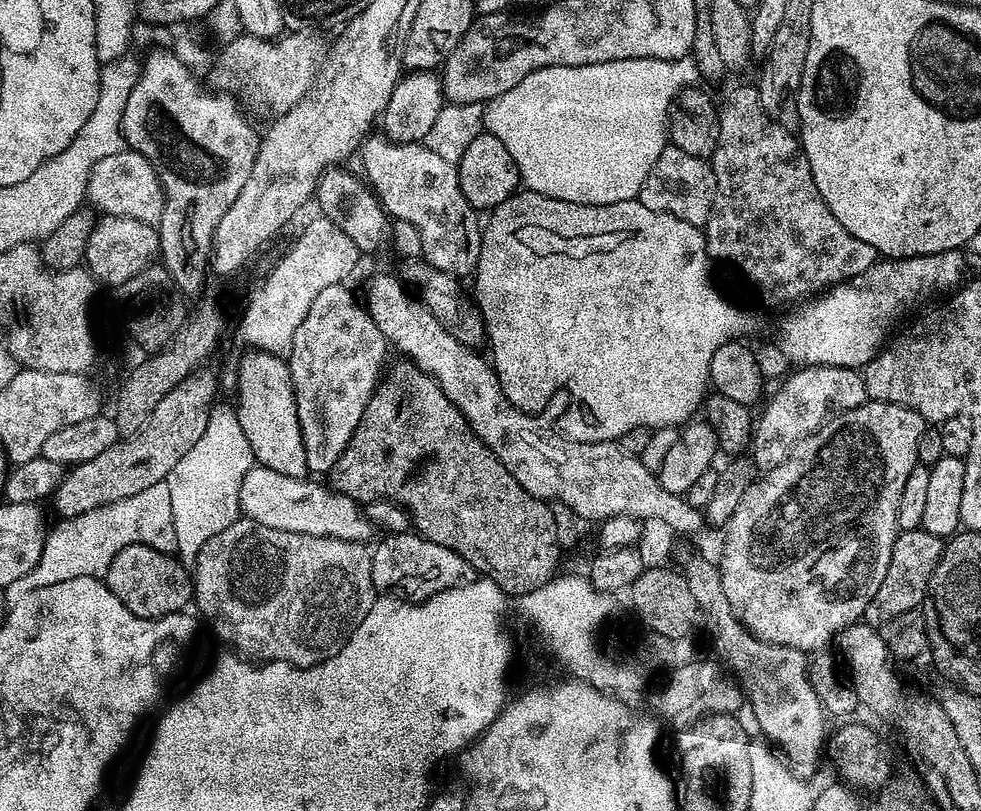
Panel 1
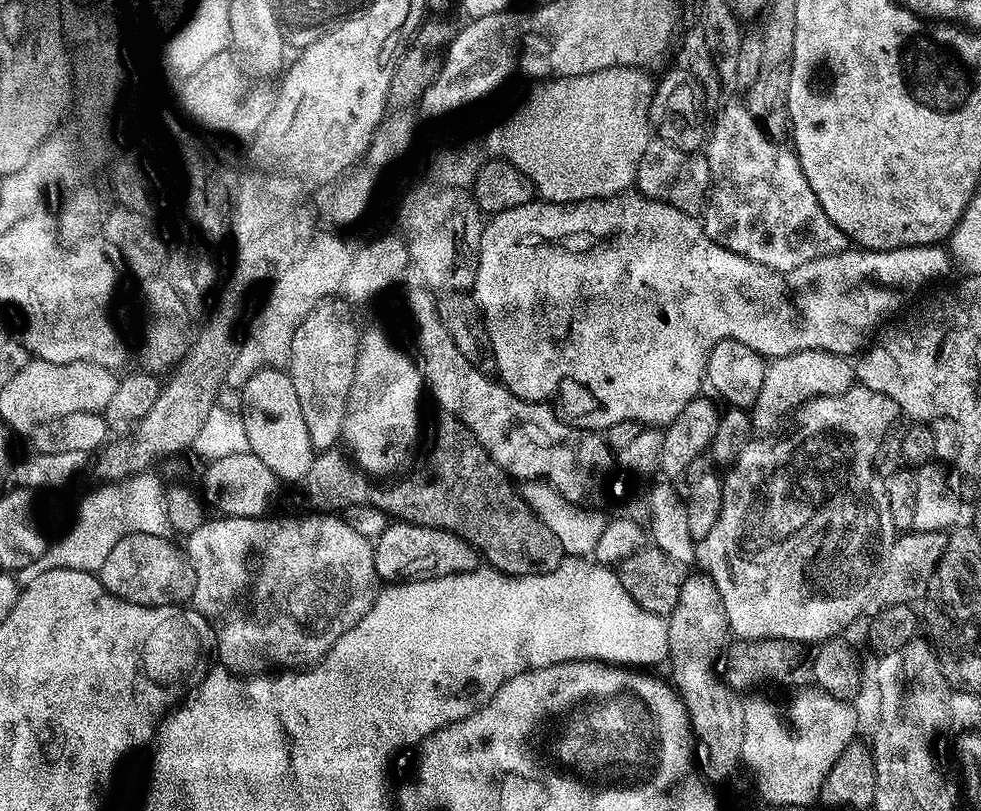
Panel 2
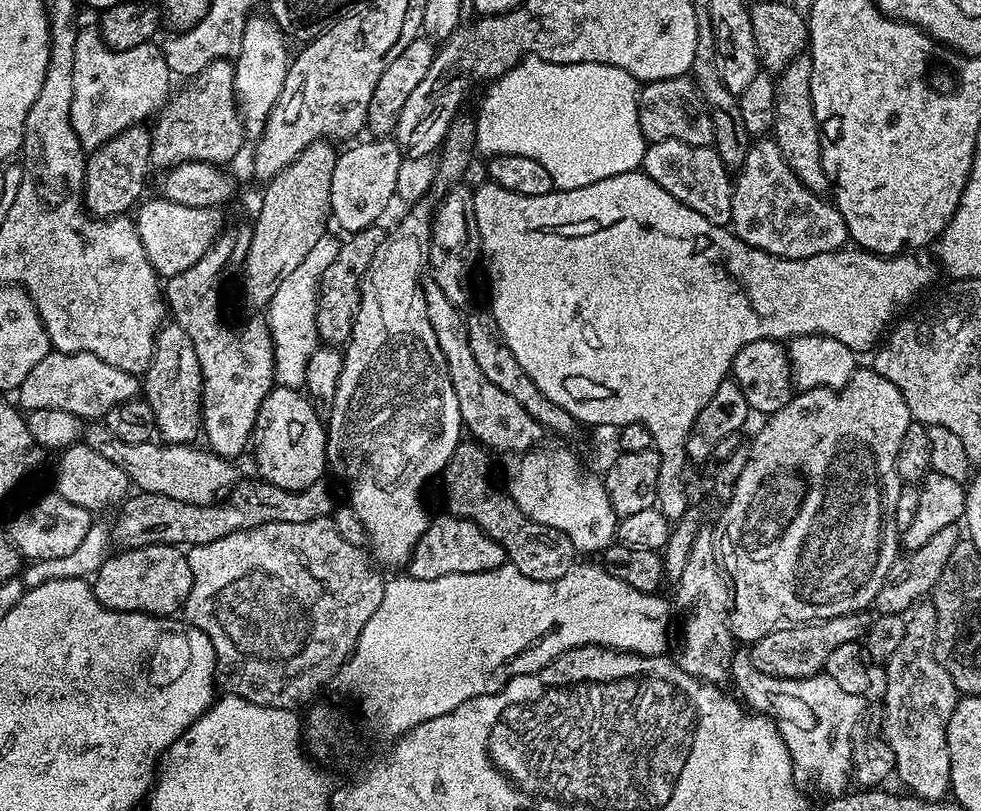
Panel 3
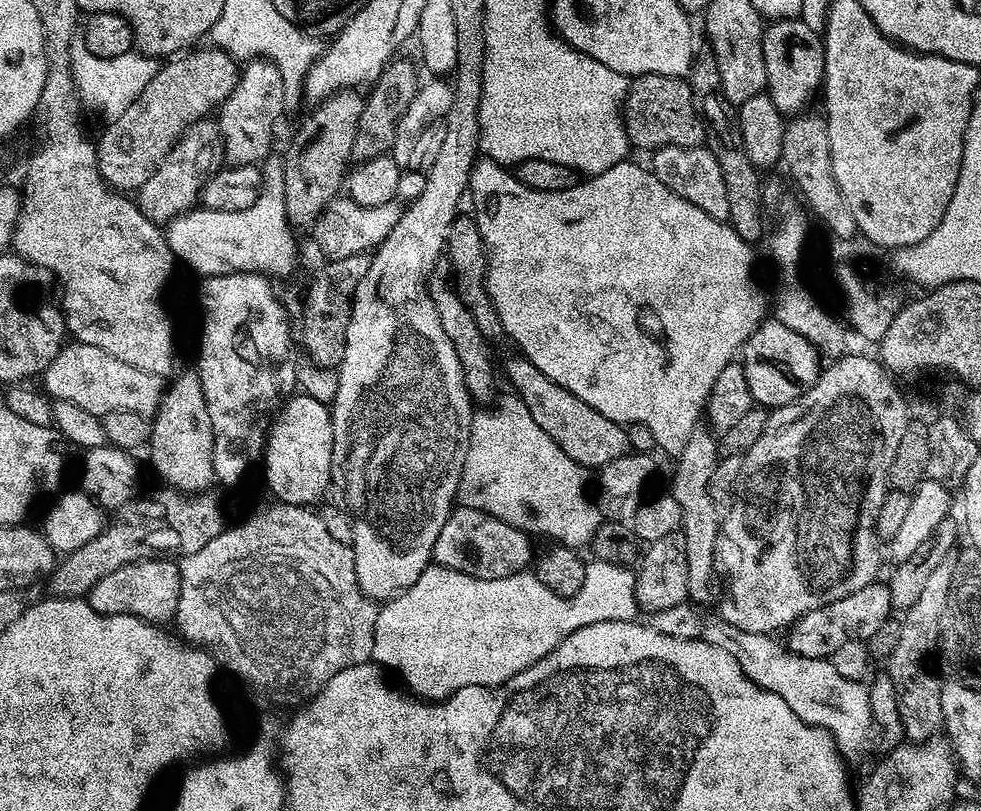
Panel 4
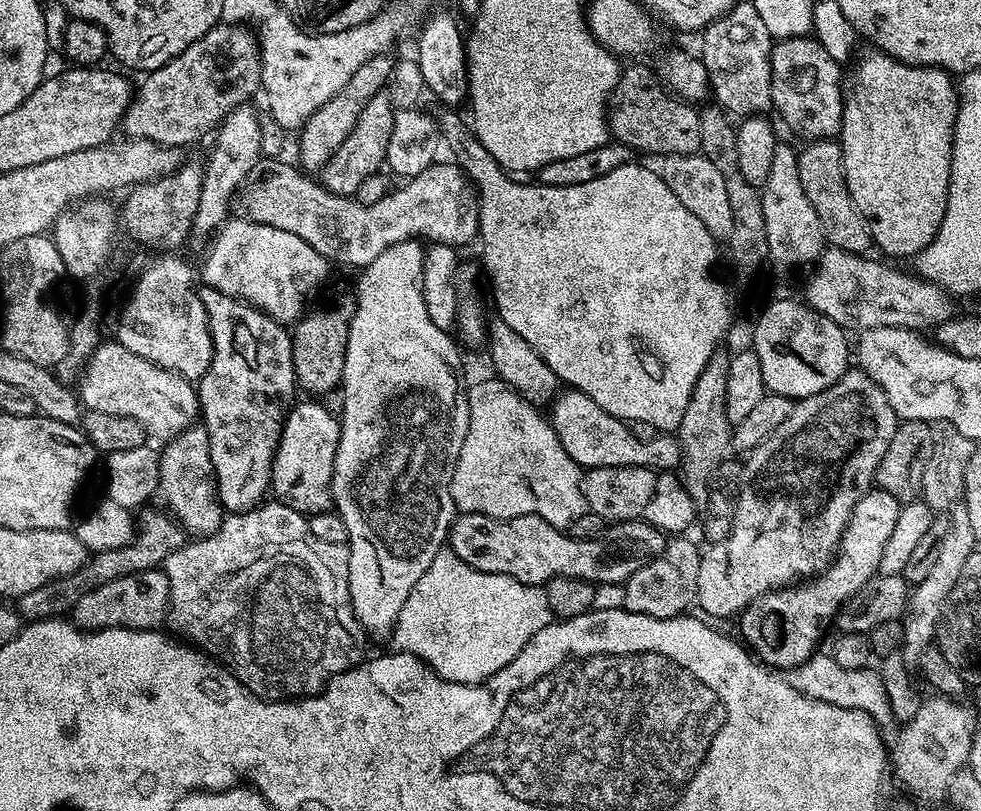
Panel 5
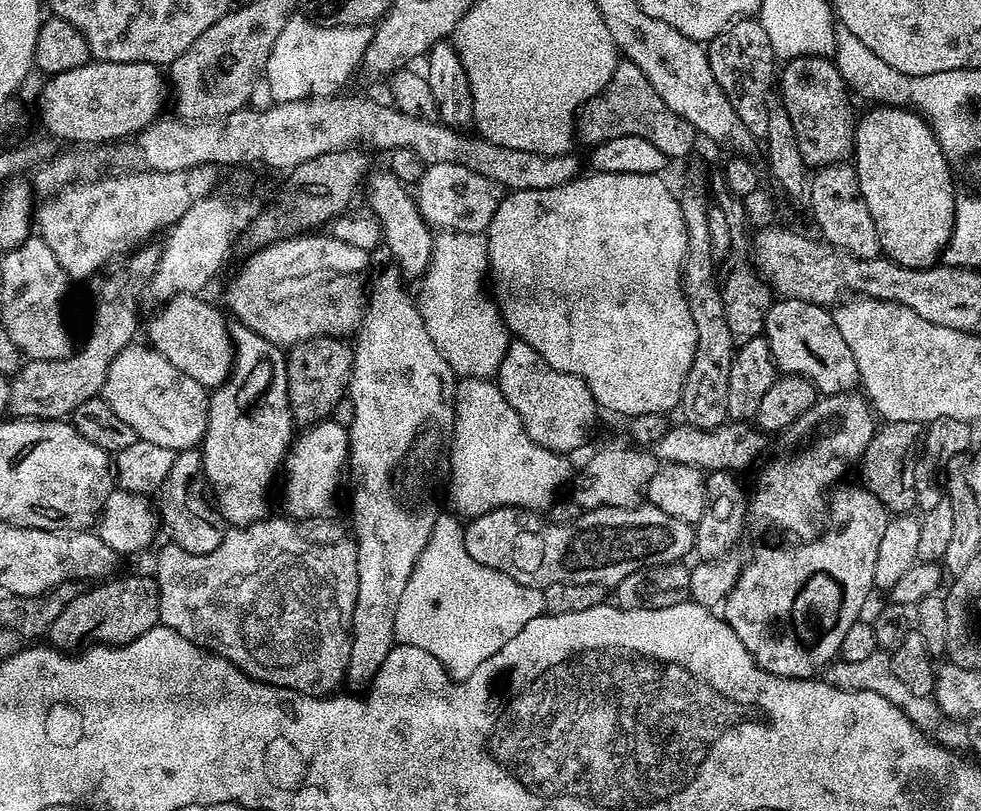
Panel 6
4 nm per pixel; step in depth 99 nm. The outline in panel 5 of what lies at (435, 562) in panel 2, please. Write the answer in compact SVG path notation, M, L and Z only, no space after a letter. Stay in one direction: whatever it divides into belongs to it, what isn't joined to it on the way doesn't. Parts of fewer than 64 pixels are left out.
M477 512L457 515L446 541L450 551L474 570L506 574L523 584L537 586L547 585L556 576L586 580L596 586L623 585L634 570L662 554L665 543L665 533L642 518L612 522L599 534L576 539L537 516L495 520Z

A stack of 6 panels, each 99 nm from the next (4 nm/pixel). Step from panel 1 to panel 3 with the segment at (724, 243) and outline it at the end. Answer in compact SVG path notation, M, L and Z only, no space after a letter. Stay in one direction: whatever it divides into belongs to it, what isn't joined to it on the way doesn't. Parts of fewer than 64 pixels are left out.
M760 138L749 147L742 166L735 173L732 186L732 222L731 231L738 239L752 248L761 248L772 256L785 258L803 258L814 254L841 251L849 243L848 227L835 203L824 201L823 195L810 191L786 166L782 150L778 150L775 139Z

